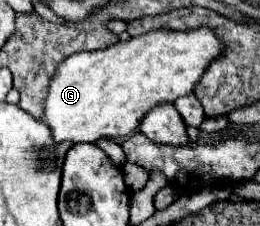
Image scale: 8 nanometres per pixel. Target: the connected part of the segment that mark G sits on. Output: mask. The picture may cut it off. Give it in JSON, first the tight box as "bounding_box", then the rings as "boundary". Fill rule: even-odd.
{"bounding_box":[44,27,224,143],"boundary":[[[210,27],[190,29],[190,31],[172,31],[156,29],[130,41],[118,41],[106,49],[74,53],[62,61],[56,69],[54,79],[50,81],[48,97],[44,99],[44,121],[50,125],[54,139],[58,143],[94,143],[102,137],[116,139],[136,133],[140,121],[156,105],[174,103],[178,97],[194,93],[206,67],[224,53],[224,43],[216,37]]]}

